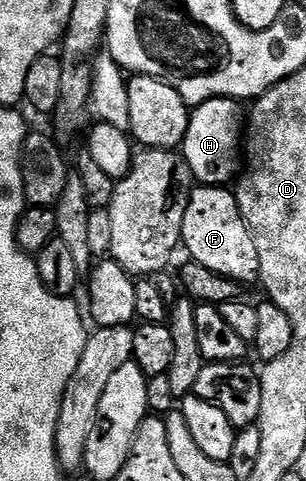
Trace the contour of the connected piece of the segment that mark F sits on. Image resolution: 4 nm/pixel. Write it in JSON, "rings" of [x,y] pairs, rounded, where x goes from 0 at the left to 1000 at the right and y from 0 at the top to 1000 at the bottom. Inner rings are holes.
{"rings":[[[637,389],[621,395],[611,414],[611,437],[598,449],[595,516],[611,516],[611,534],[657,547],[657,555],[683,555],[683,563],[709,563],[709,572],[745,576],[755,584],[804,588],[833,584],[846,574],[846,532],[820,476],[794,459],[781,424],[765,399],[742,389]]]}

